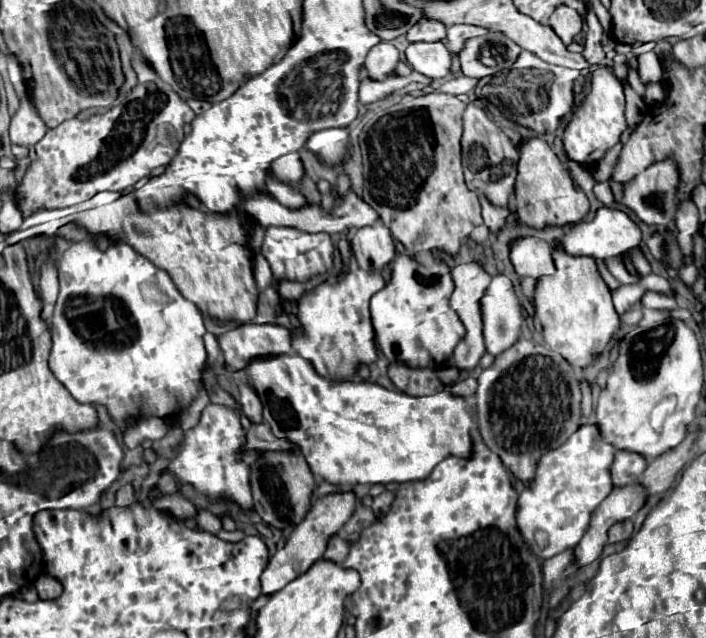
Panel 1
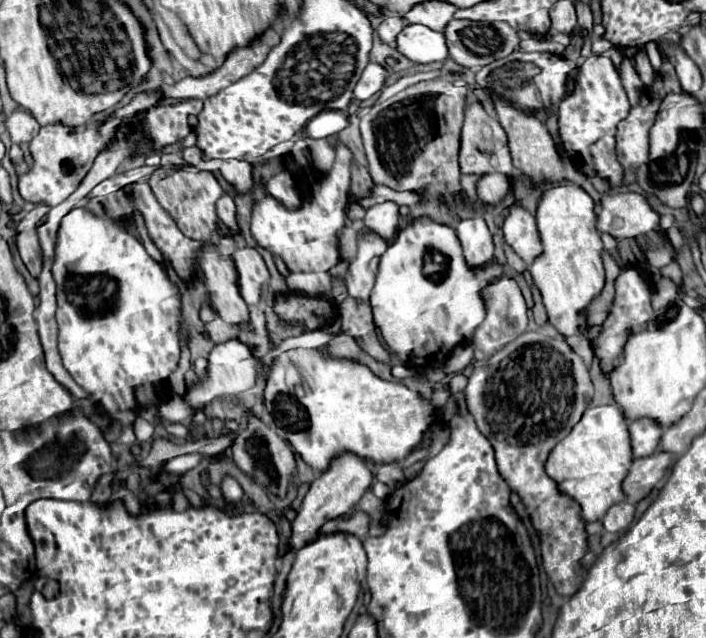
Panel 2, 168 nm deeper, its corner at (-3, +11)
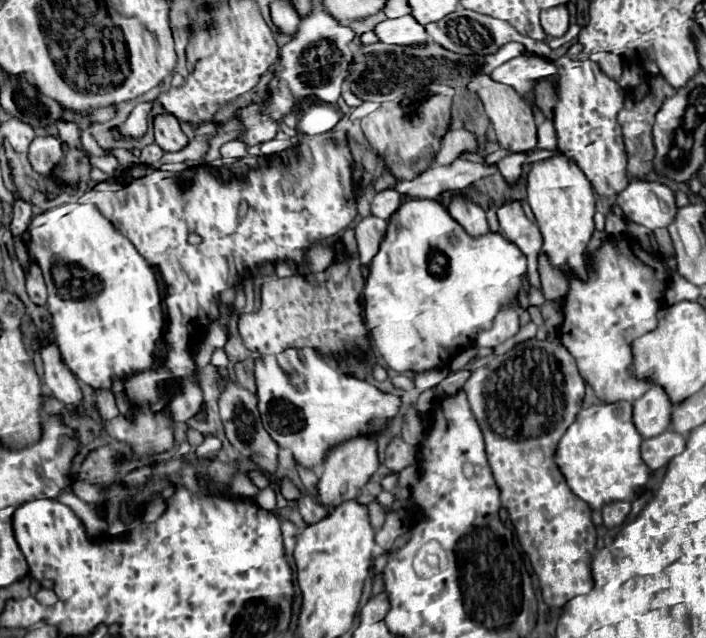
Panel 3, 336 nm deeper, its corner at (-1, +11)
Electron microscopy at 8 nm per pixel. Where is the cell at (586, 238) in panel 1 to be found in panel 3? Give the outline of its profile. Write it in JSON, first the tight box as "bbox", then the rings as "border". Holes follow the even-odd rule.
{"bbox":[617,180,677,230],"border":[[[635,180],[617,194],[617,206],[621,208],[625,222],[641,224],[649,230],[665,228],[673,222],[677,212],[673,192],[659,182]],[[663,204],[667,212],[663,212]]]}

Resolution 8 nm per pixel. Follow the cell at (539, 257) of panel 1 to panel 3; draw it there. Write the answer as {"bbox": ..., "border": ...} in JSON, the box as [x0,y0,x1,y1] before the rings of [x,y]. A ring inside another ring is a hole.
{"bbox":[497,202,541,288],"border":[[[507,202],[497,210],[497,218],[501,224],[503,236],[517,244],[517,248],[527,258],[529,268],[529,282],[531,286],[539,288],[539,274],[537,274],[537,256],[541,250],[541,234],[537,232],[537,226],[523,214],[519,202]]]}

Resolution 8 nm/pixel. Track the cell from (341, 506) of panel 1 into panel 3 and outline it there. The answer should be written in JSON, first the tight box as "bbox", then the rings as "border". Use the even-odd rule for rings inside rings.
{"bbox":[315,436,379,508],"border":[[[359,436],[357,440],[347,440],[345,444],[331,448],[329,456],[325,458],[325,472],[317,482],[315,500],[327,508],[337,508],[347,500],[355,500],[361,488],[369,482],[369,478],[377,470],[377,466],[379,466],[379,460],[377,460],[375,440],[365,440],[365,436]]]}

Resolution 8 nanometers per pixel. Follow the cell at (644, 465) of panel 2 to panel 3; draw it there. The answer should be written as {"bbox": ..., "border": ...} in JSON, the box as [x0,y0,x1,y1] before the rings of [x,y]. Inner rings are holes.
{"bbox":[641,430,685,470],"border":[[[665,430],[663,434],[643,440],[641,458],[649,466],[649,470],[659,470],[669,464],[669,460],[685,450],[685,438],[673,430]]]}

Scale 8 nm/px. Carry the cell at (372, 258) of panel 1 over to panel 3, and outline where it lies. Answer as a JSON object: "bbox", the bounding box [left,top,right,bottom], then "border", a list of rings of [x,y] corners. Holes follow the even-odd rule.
{"bbox":[371,190,401,220],"border":[[[383,190],[375,194],[371,202],[371,214],[383,220],[389,220],[391,214],[401,206],[401,194],[395,190]]]}

